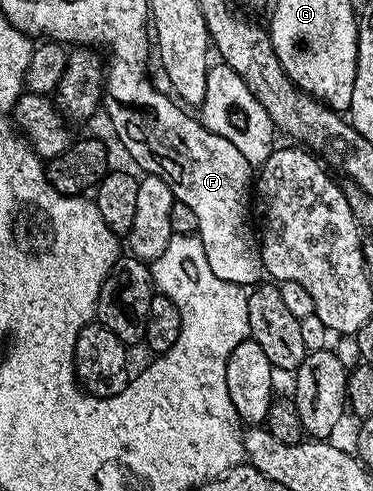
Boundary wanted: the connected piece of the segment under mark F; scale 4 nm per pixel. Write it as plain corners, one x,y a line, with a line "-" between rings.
151,85
145,87
146,110
137,110
134,106
125,106
122,102
107,101
104,106
110,113
110,122
118,133
124,149
130,153
130,158
139,166
139,171
155,174
168,184
174,193
175,202
188,204
196,216
198,225
197,235
202,239
204,252
208,258
208,268
220,280
233,286
253,288
263,281
262,251
257,237
250,238
250,230
246,227
246,206
242,201
246,198
246,189
252,186
252,167
248,160
232,140
224,140
202,125
197,117
194,118
171,95
161,94

